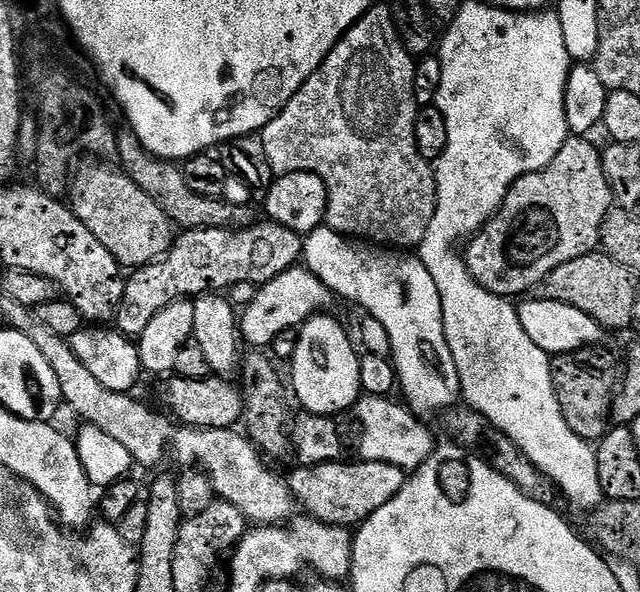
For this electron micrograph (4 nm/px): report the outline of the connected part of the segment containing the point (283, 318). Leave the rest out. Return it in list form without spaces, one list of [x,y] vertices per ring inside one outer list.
[[[297,264],[292,267],[291,270],[287,270],[286,272],[282,272],[278,276],[274,276],[274,280],[270,280],[269,282],[264,283],[263,286],[259,287],[258,293],[256,298],[250,305],[243,307],[242,313],[239,315],[238,318],[238,329],[242,335],[243,341],[245,343],[248,342],[252,345],[252,348],[268,348],[271,347],[272,342],[275,340],[279,334],[282,332],[286,332],[287,330],[295,330],[299,328],[300,331],[300,339],[298,340],[298,348],[294,352],[294,356],[290,360],[290,366],[292,366],[292,386],[290,382],[290,390],[296,393],[296,398],[298,401],[301,402],[303,409],[307,411],[309,414],[326,414],[329,416],[340,416],[340,413],[343,410],[351,411],[353,407],[355,407],[358,399],[361,397],[362,391],[360,389],[360,381],[358,380],[358,364],[360,363],[360,354],[358,353],[357,347],[354,345],[352,347],[352,342],[348,339],[348,334],[344,331],[344,326],[342,323],[339,322],[336,318],[331,318],[328,314],[316,314],[319,310],[324,310],[327,308],[328,305],[334,302],[334,295],[331,290],[328,290],[322,283],[317,280],[308,269],[306,269],[303,265]]]

